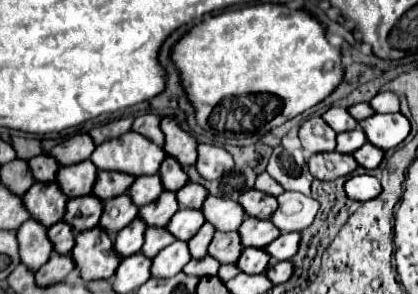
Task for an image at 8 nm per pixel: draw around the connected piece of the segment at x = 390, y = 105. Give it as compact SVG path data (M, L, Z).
M379 91L369 105L375 113L397 113L399 111L399 97L393 91Z

